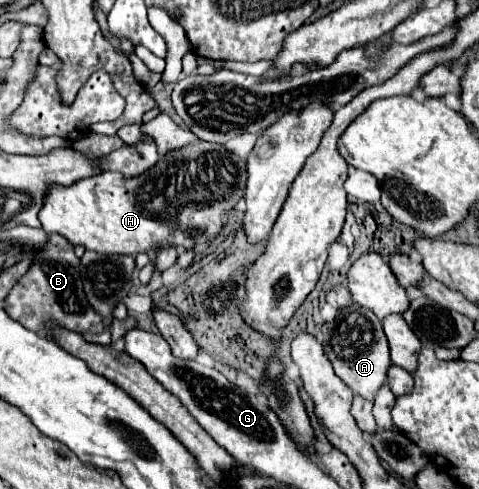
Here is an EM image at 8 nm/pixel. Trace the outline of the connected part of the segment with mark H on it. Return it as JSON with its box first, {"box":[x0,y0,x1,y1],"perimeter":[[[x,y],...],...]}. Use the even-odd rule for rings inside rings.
{"box":[39,142,247,254],"perimeter":[[[197,142],[193,146],[187,146],[183,150],[175,150],[175,152],[169,152],[165,158],[159,160],[159,164],[151,170],[151,172],[145,172],[143,176],[139,178],[125,178],[125,176],[119,176],[119,172],[101,172],[97,176],[91,176],[91,178],[85,178],[85,180],[77,180],[75,184],[71,186],[61,186],[61,184],[51,184],[51,188],[47,188],[47,194],[45,194],[45,200],[43,200],[43,208],[39,210],[39,222],[43,226],[45,232],[51,232],[51,234],[61,234],[65,236],[73,246],[77,244],[83,244],[85,248],[89,250],[95,250],[99,254],[139,254],[139,252],[149,252],[153,246],[163,246],[163,242],[167,240],[167,244],[171,246],[185,246],[185,248],[195,248],[199,246],[201,242],[205,242],[207,238],[215,238],[219,232],[221,232],[221,214],[223,210],[227,208],[233,208],[237,204],[237,200],[243,196],[243,186],[245,186],[245,180],[247,180],[247,168],[245,164],[233,154],[229,152],[225,146],[219,146],[219,144],[207,144],[207,142]]]}

